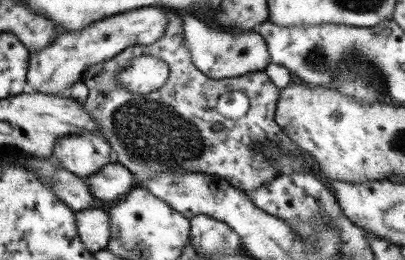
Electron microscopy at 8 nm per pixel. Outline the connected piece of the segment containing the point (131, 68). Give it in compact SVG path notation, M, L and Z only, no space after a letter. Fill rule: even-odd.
M139 55L122 68L117 80L133 94L147 94L158 89L167 75L168 67L164 61L152 55Z

